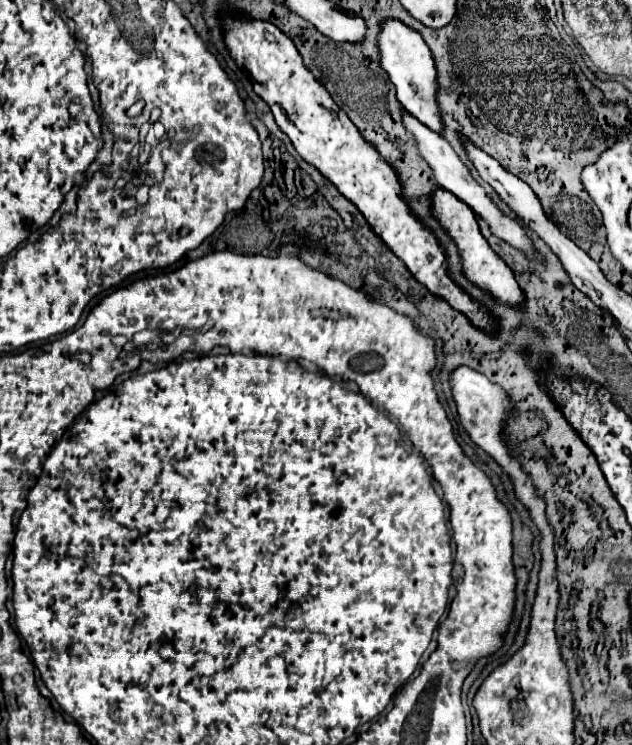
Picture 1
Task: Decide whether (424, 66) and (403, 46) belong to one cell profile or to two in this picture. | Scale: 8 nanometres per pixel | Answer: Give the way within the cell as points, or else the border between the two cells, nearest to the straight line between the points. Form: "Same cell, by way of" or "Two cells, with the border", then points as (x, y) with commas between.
Same cell, by way of (415, 55)

